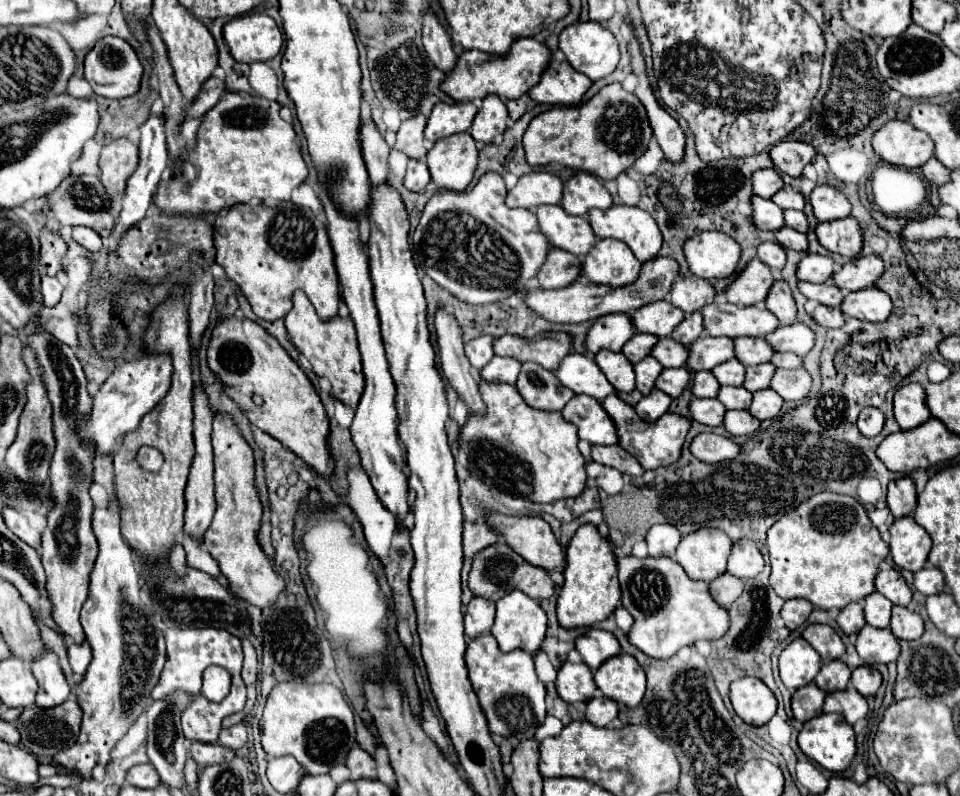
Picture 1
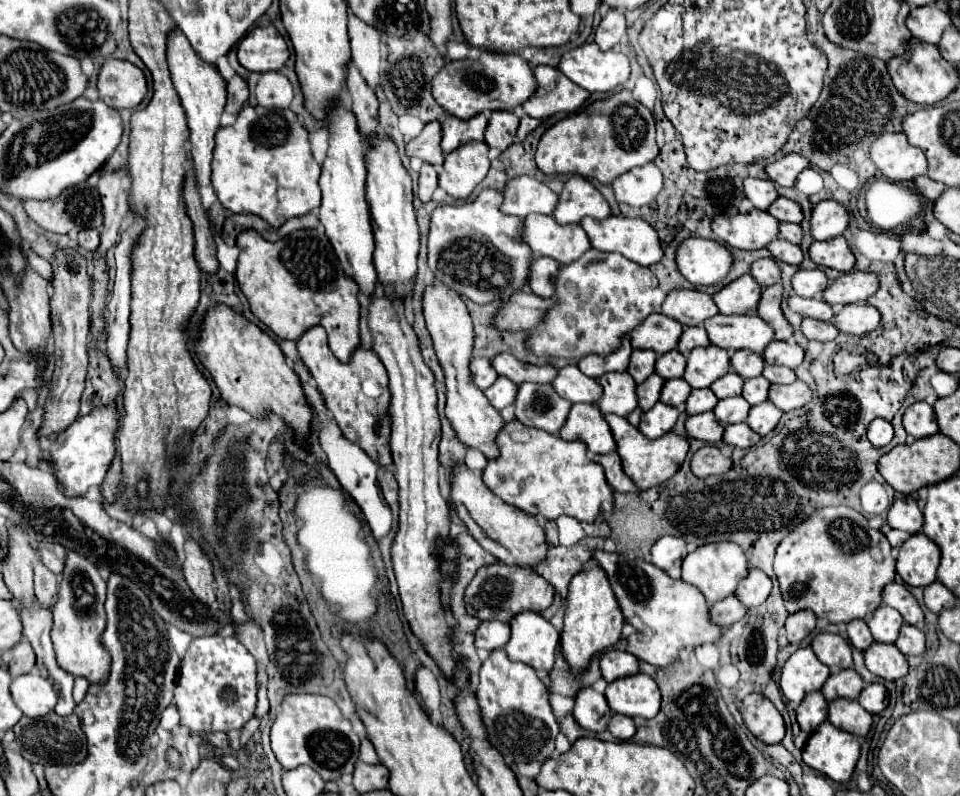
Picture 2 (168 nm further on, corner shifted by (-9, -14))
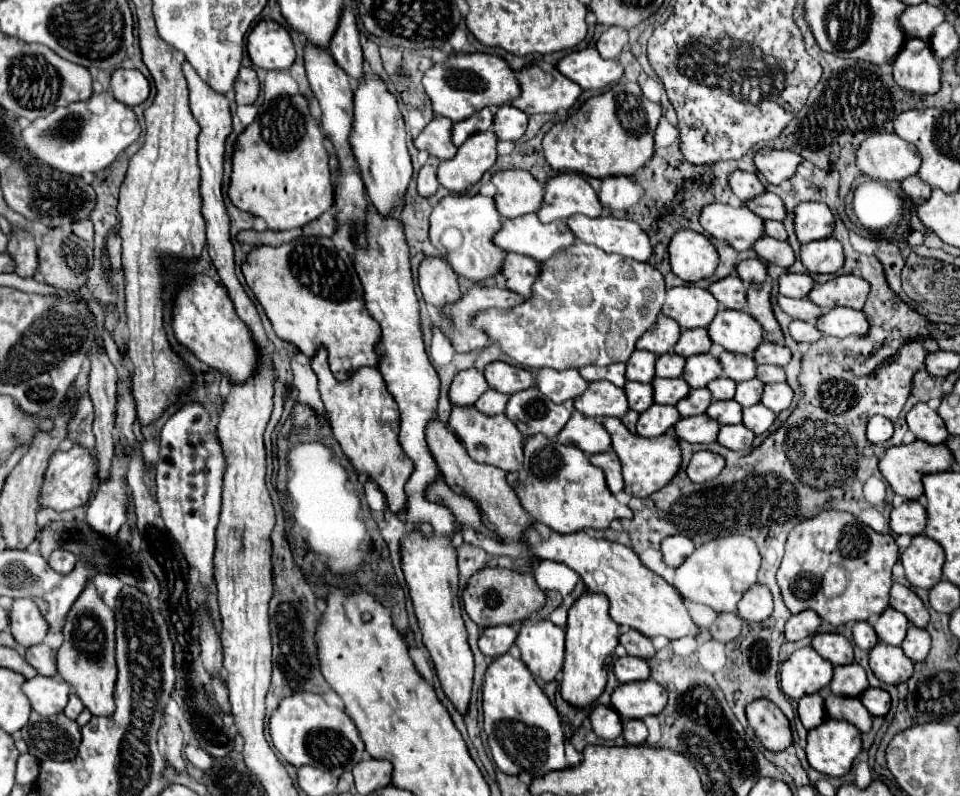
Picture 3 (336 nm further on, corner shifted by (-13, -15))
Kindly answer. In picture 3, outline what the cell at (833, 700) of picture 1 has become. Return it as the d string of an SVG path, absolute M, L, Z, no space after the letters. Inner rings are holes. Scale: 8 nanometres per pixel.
M829 695L825 699L825 709L831 719L839 721L849 721L853 723L861 733L867 733L871 729L871 715L861 703L861 699L849 699L849 697L839 697L839 695Z

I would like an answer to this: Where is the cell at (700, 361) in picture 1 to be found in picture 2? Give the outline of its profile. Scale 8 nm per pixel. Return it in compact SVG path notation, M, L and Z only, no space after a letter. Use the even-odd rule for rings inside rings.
M717 346L697 348L687 358L683 378L691 388L709 388L711 382L729 372L729 352Z

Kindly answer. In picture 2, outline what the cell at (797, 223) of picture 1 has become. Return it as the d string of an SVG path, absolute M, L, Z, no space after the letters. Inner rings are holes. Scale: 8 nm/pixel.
M785 222L785 224L779 226L779 238L787 240L787 242L793 242L793 244L799 244L801 238L803 238L803 230L801 230L799 224Z

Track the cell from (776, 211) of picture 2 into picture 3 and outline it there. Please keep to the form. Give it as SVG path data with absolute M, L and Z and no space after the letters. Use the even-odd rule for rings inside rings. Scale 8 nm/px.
M769 193L767 195L761 195L759 199L753 199L753 201L747 201L745 203L753 213L757 213L761 219L773 219L773 221L785 221L785 205L781 201L779 195L775 193Z

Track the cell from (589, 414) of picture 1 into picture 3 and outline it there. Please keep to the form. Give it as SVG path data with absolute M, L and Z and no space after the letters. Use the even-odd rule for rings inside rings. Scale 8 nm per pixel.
M575 411L567 421L567 425L561 429L559 443L577 445L587 455L605 453L611 449L611 437L601 425L601 421L591 419L587 415L579 415L579 411Z

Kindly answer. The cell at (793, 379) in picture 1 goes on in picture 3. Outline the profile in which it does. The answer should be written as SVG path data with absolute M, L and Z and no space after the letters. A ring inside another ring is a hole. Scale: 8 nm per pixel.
M771 383L765 387L761 403L765 407L769 407L773 413L781 413L791 405L793 397L795 397L795 393L787 383Z

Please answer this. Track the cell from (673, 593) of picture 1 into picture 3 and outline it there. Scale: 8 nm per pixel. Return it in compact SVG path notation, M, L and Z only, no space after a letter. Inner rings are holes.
M537 529L527 531L527 545L533 549L535 557L565 563L567 567L575 569L581 575L589 591L605 593L609 597L609 613L615 619L615 623L631 627L631 631L619 637L619 643L627 649L629 655L643 659L652 658L655 647L649 637L655 635L665 635L667 639L699 635L699 627L695 627L695 621L690 617L683 603L683 597L675 591L671 583L661 579L651 569L647 569L631 547L607 539L593 539L583 531L569 535L551 533L551 537L543 541Z

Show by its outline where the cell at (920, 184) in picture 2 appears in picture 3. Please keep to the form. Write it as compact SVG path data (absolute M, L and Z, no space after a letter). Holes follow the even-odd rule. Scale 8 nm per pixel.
M911 175L909 179L905 179L905 181L901 183L901 187L903 187L903 193L905 193L907 197L911 197L917 205L925 203L925 201L929 199L929 193L933 191L923 179L919 179L919 175Z

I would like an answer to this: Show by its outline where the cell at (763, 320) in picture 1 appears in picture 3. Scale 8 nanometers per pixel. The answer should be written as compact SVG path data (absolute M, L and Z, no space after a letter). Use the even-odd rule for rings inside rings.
M721 309L707 333L713 343L733 353L753 353L763 343L763 327L745 311Z

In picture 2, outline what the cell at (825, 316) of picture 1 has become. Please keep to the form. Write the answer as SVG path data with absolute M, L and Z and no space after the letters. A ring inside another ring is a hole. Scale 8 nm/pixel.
M803 318L801 332L803 332L805 338L809 338L809 340L821 340L821 342L833 340L839 334L837 328L831 322L817 322L813 318Z

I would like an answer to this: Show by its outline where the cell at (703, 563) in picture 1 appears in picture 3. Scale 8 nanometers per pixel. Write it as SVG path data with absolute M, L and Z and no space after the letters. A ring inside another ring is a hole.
M729 535L721 539L713 539L693 551L689 559L675 573L675 589L689 601L703 603L713 607L717 613L735 611L741 595L757 583L757 569L761 563L761 555L753 543L753 539L745 535Z

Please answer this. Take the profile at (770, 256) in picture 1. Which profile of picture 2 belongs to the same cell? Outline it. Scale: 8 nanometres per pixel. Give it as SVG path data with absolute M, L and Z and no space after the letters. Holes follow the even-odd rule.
M763 258L751 264L751 276L757 280L761 288L765 288L781 280L781 270L773 258Z

